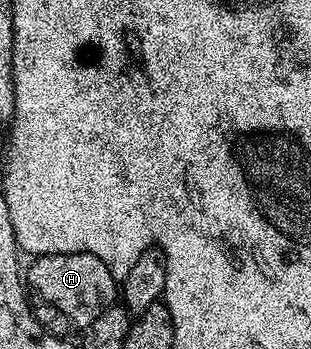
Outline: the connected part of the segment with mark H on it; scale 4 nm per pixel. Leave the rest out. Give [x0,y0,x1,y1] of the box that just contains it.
[26,252,114,326]

